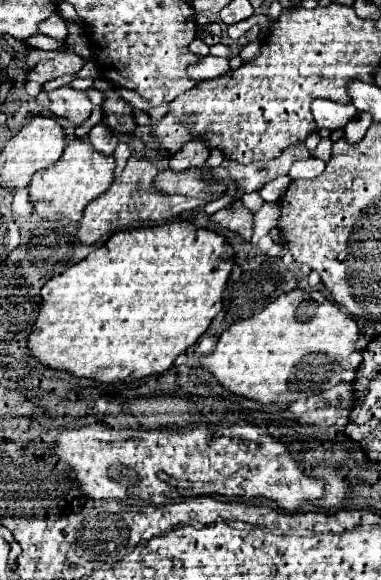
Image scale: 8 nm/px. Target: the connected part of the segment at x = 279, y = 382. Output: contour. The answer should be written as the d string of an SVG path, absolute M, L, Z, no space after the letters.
M291 289L289 293L283 293L273 303L269 303L261 313L235 321L229 329L225 329L217 341L215 351L203 357L201 365L213 373L217 381L231 393L261 403L295 403L297 399L311 397L327 387L341 383L341 375L349 367L349 355L355 351L359 337L359 323L353 317L341 313L341 309L321 291Z

